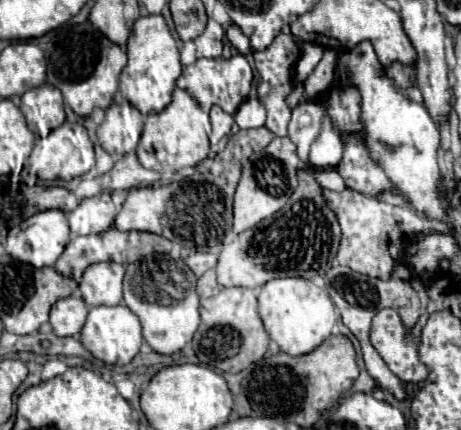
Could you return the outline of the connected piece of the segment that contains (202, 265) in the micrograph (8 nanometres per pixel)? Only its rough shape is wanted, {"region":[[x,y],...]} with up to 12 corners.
{"region":[[195,252],[185,262],[195,276],[215,268],[217,256]]}

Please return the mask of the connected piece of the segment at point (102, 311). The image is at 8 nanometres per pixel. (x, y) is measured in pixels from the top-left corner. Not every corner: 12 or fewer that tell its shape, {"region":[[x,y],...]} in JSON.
{"region":[[127,306],[89,308],[81,344],[115,366],[137,356],[143,336]]}

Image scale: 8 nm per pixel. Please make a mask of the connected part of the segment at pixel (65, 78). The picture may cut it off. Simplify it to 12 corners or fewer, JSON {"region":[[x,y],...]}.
{"region":[[91,22],[45,44],[47,82],[77,116],[107,110],[127,54]]}

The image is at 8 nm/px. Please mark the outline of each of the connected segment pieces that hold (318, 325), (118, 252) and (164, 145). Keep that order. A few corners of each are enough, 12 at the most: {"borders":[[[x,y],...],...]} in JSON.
{"borders":[[[273,278],[259,316],[281,352],[301,356],[331,336],[337,310],[303,278]],[[127,232],[73,236],[55,270],[79,282],[95,262],[121,262]],[[175,88],[145,118],[139,162],[155,172],[209,154],[205,114]]]}

